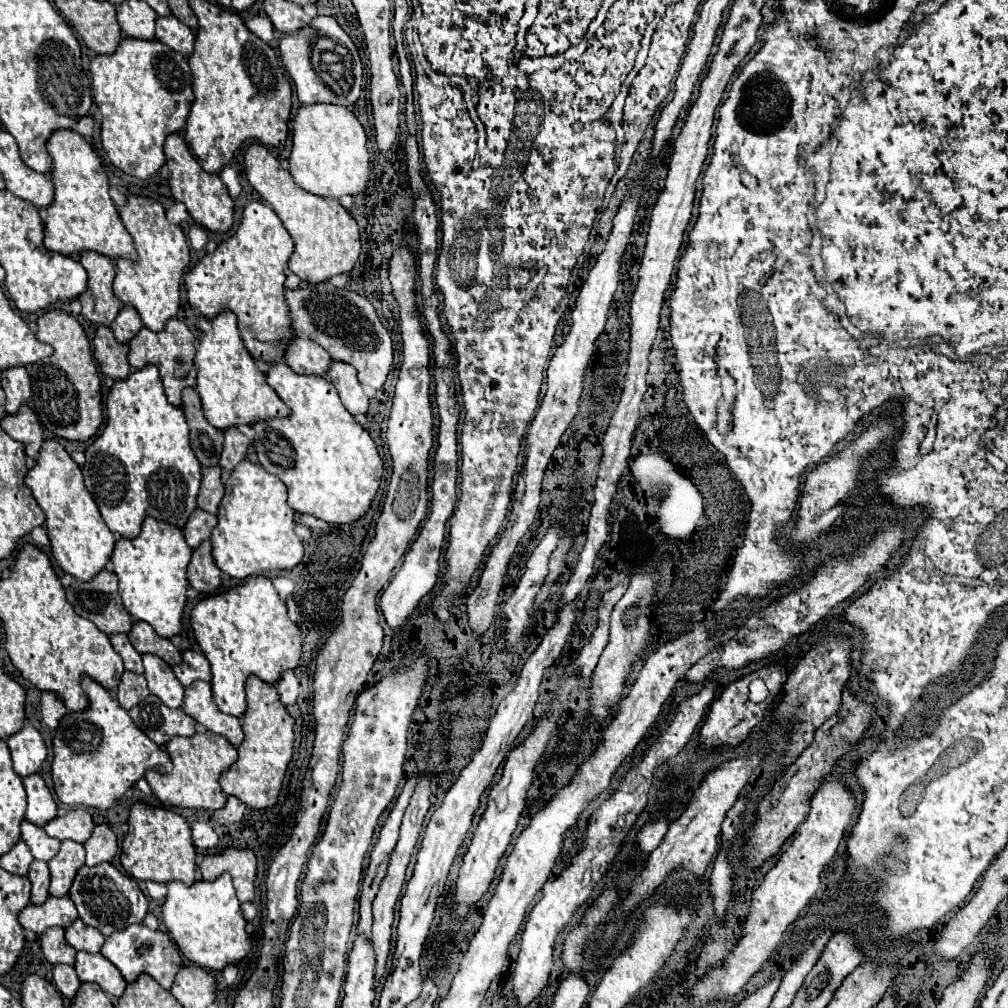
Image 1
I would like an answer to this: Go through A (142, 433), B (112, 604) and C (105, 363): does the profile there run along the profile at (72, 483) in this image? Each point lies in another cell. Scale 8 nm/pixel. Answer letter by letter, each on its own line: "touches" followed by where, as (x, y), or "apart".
A: touches (96, 504)
B: touches (84, 580)
C: apart

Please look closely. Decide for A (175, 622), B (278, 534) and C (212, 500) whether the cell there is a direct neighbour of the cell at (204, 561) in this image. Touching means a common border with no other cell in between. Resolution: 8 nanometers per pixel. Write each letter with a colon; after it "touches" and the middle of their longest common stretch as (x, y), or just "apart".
A: touches (186, 568)
B: touches (213, 557)
C: apart

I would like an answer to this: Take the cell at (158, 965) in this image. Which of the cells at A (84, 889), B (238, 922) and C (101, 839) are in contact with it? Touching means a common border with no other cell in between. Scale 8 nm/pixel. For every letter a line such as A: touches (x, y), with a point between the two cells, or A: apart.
A: touches (123, 928)
B: touches (172, 939)
C: apart

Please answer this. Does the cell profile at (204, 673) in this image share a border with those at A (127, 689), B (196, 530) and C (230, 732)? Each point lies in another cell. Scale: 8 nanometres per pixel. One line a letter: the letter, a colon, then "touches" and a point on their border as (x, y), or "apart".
A: apart
B: apart
C: touches (196, 680)

